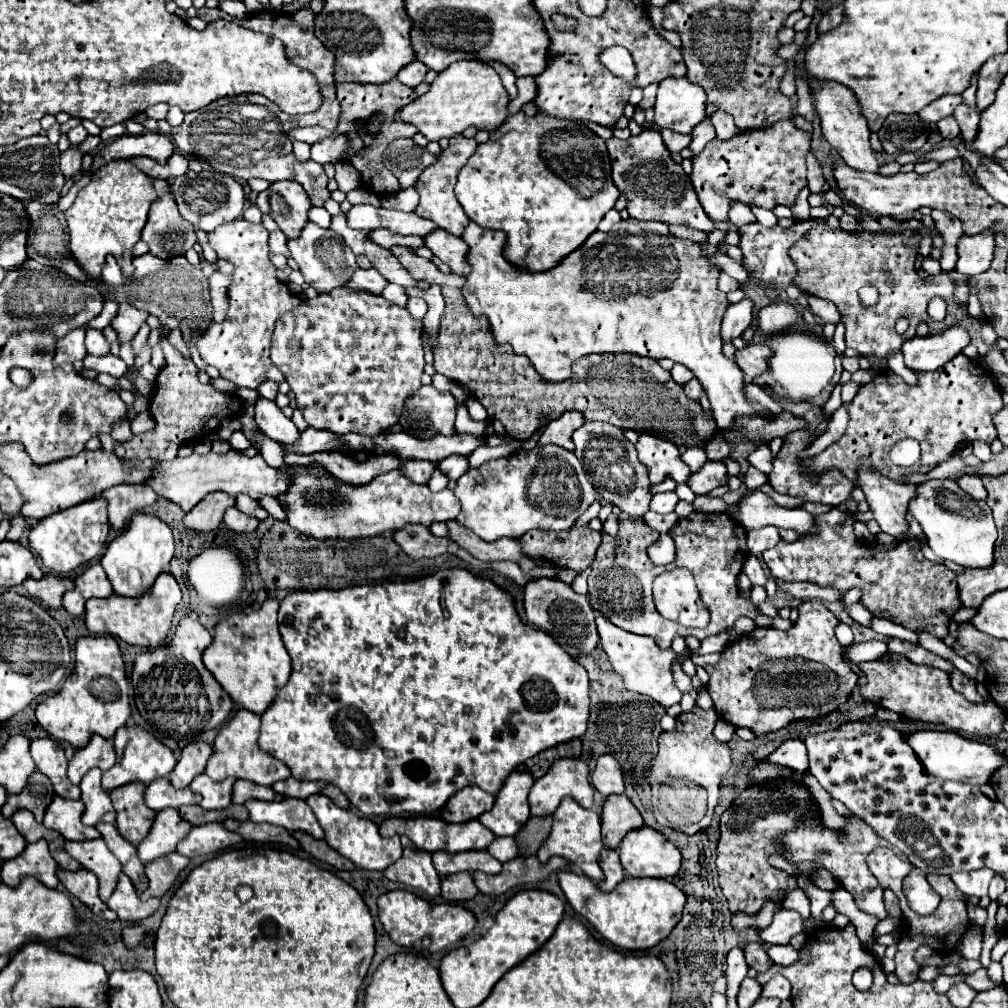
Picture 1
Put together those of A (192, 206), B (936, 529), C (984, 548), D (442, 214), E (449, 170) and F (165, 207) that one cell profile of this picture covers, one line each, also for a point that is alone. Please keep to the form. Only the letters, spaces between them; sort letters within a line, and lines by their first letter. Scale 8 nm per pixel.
A
B C
D E
F

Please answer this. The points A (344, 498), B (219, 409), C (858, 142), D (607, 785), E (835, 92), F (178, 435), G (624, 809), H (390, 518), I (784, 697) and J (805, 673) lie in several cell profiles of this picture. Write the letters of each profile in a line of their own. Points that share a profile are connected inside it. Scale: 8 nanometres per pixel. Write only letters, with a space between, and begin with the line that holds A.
A H
B F
C E
D
G
I J

